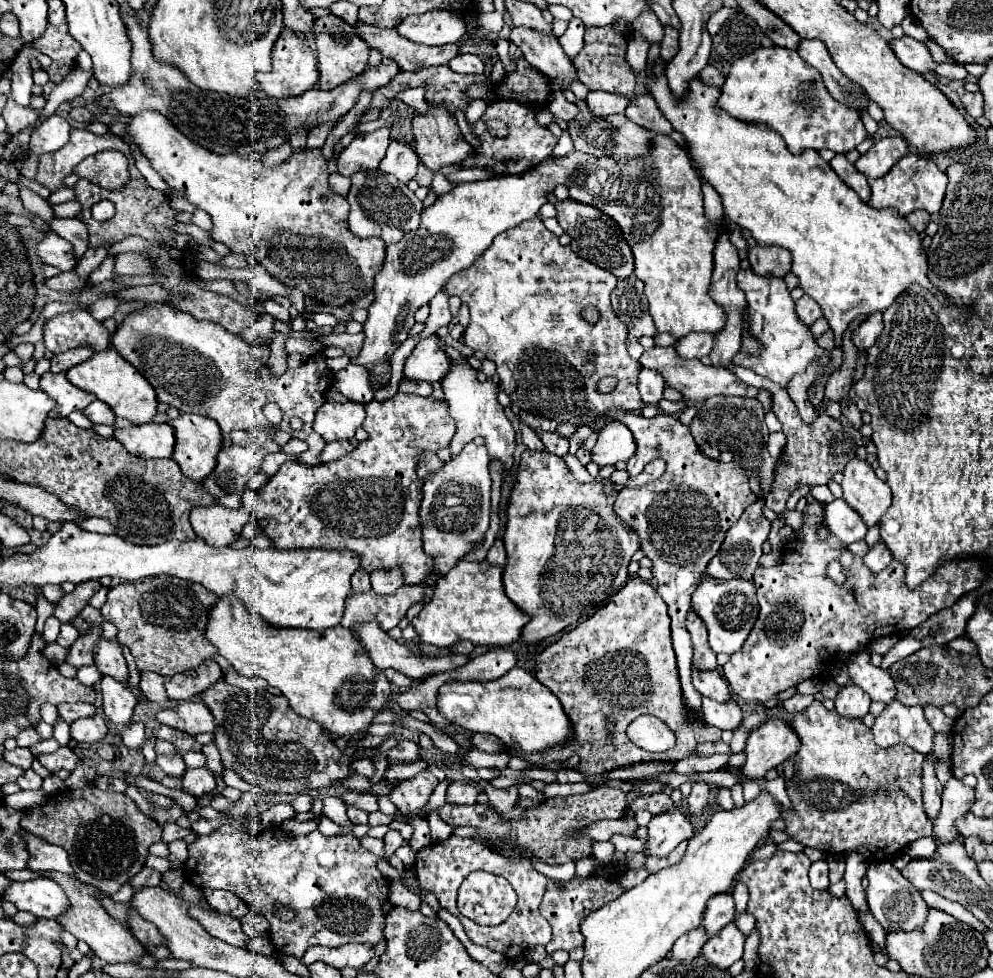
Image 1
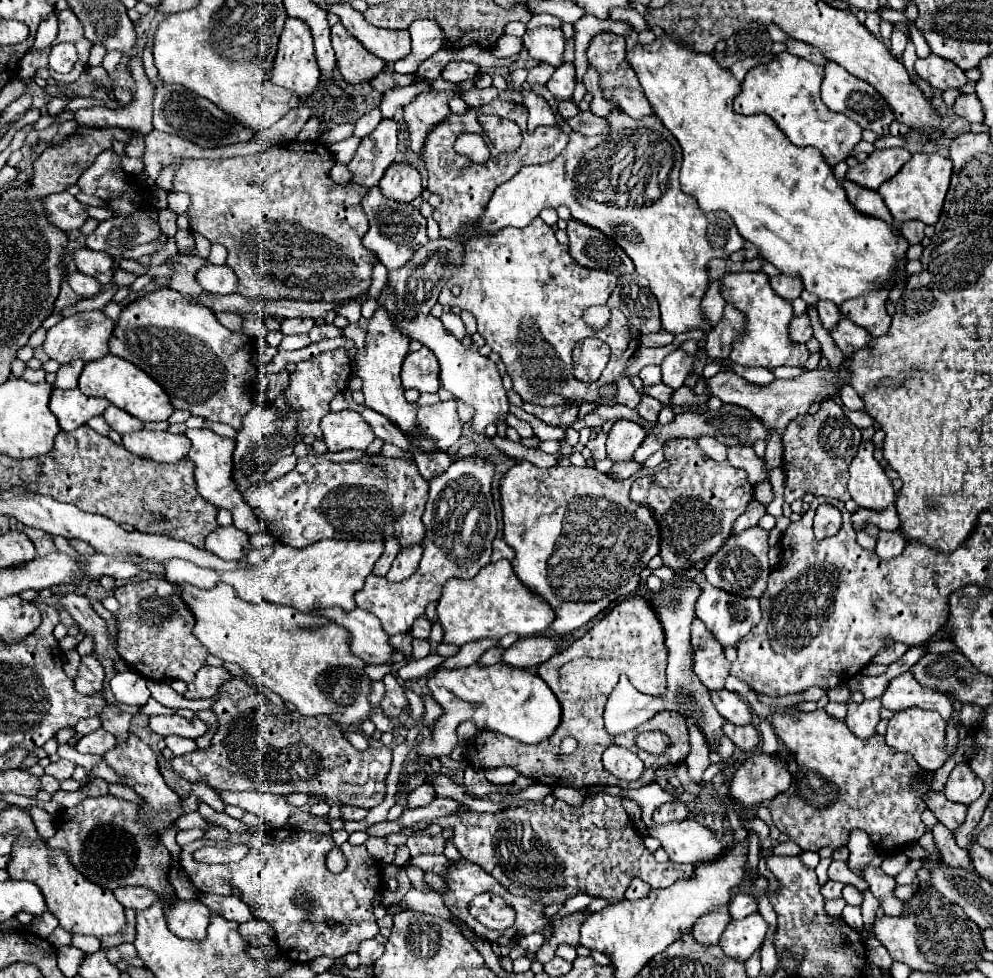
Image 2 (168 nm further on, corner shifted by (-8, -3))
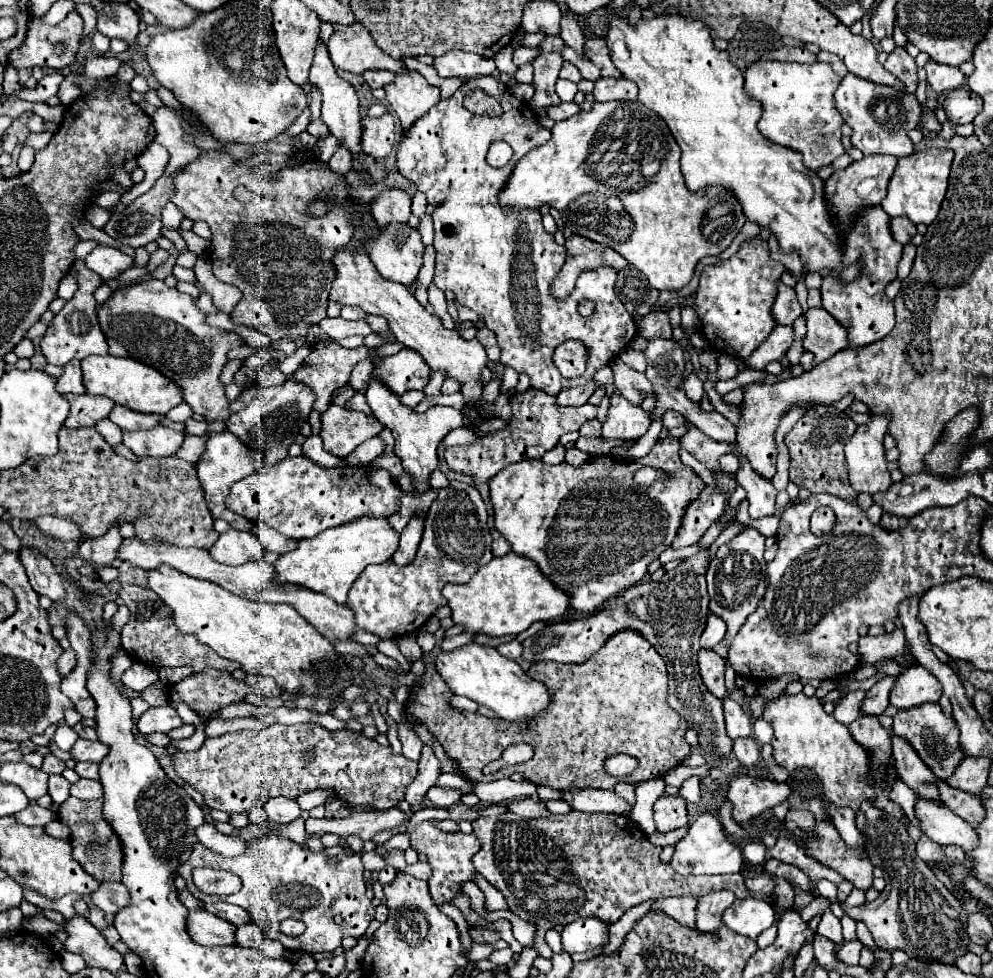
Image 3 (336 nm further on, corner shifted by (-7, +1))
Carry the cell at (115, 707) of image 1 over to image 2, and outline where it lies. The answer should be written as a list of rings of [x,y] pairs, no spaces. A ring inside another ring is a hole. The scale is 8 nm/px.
[[[124,671],[124,673],[116,673],[114,679],[110,681],[112,693],[114,697],[128,705],[128,707],[142,707],[146,705],[146,701],[150,699],[150,691],[146,687],[146,679],[134,671]]]

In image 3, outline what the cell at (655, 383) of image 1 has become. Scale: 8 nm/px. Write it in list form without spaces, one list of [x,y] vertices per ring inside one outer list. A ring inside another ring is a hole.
[[[625,349],[625,353],[621,353],[619,355],[619,359],[623,361],[623,363],[627,363],[631,369],[637,369],[639,373],[645,373],[645,369],[647,369],[647,361],[645,361],[645,355],[643,353],[637,353],[635,349]]]

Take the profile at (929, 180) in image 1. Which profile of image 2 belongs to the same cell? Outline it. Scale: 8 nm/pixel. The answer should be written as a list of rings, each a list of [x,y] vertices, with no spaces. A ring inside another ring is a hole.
[[[914,153],[912,159],[898,171],[890,181],[882,183],[878,193],[882,195],[886,207],[890,209],[896,223],[904,223],[910,219],[918,219],[926,225],[934,225],[940,217],[944,197],[950,185],[952,175],[952,161],[938,155],[938,153]]]

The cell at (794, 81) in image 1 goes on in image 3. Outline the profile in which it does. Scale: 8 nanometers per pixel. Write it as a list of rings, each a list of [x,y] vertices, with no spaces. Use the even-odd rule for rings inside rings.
[[[755,61],[745,71],[745,93],[763,105],[759,131],[773,143],[803,153],[805,167],[817,171],[845,153],[841,143],[843,119],[833,103],[833,89],[841,81],[827,63],[787,63]]]

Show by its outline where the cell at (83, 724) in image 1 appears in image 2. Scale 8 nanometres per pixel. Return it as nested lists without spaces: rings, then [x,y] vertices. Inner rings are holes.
[[[98,729],[90,735],[84,735],[76,743],[76,749],[80,753],[90,753],[90,755],[98,755],[98,757],[102,757],[106,751],[110,751],[114,747],[116,747],[116,737],[112,733],[108,733],[106,729]]]

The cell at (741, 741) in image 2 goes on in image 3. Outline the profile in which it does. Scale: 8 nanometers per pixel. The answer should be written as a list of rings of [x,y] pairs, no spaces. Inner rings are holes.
[[[735,739],[733,741],[733,753],[743,765],[755,765],[759,761],[759,745],[755,739]]]

